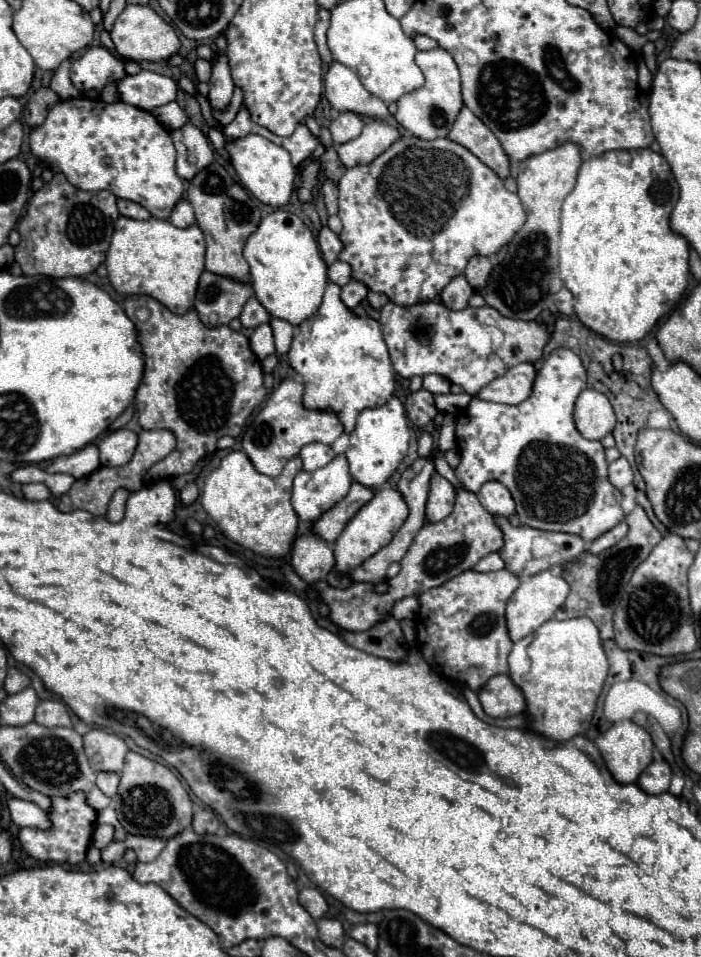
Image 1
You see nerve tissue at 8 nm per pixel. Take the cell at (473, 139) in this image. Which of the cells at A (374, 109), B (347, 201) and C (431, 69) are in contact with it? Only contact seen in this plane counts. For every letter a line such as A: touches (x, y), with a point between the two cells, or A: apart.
A: apart
B: touches (477, 157)
C: touches (454, 122)

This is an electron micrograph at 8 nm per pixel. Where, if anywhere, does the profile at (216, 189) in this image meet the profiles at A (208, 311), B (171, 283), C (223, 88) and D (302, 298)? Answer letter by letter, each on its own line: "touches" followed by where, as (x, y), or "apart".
A: touches (226, 276)
B: touches (205, 243)
C: apart
D: touches (244, 247)

